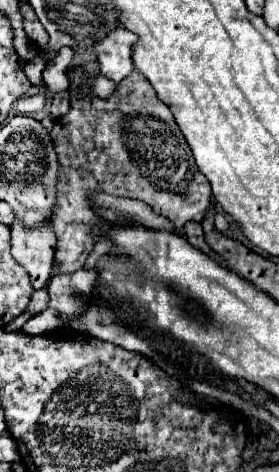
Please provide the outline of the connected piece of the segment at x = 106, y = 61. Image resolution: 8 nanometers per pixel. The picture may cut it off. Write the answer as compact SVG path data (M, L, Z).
M121 27L121 31L113 31L113 35L107 35L105 39L101 39L101 43L95 45L101 73L107 79L121 83L135 69L133 65L135 43L137 35Z

